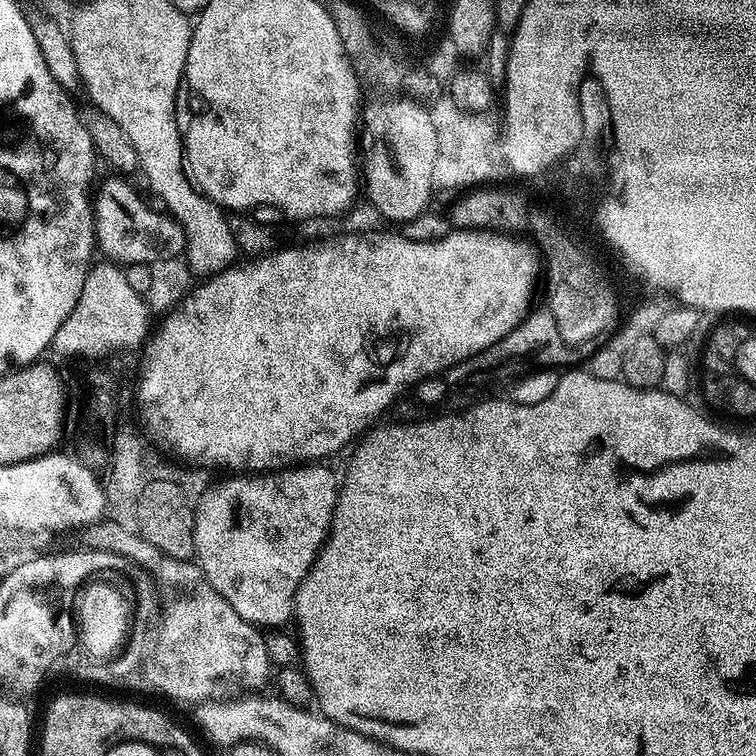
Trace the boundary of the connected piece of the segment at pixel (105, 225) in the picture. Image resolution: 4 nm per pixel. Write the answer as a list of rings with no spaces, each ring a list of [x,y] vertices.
[[[104,184],[94,196],[94,211],[96,214],[96,242],[99,251],[105,257],[108,257],[116,264],[123,266],[131,264],[137,260],[152,260],[161,256],[171,256],[173,252],[180,251],[181,235],[180,229],[176,228],[171,221],[164,220],[163,217],[153,216],[152,212],[148,212],[147,208],[142,206],[144,200],[142,196],[136,192],[127,192],[120,184]]]

